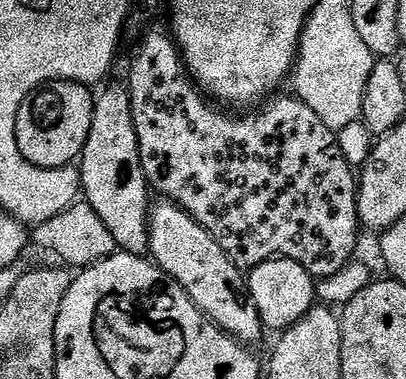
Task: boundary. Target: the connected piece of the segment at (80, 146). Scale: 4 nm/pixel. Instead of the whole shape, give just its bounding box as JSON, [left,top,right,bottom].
[16,81,94,169]

